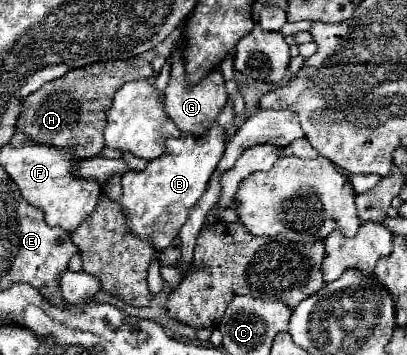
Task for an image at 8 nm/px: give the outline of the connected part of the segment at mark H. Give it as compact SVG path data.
M141 57L117 59L117 61L99 61L93 65L71 69L67 75L45 83L39 91L25 97L21 103L17 131L25 133L37 143L47 143L55 147L75 149L75 155L81 159L91 159L103 149L103 129L107 121L107 111L113 103L115 91L135 79L153 77L151 63Z

